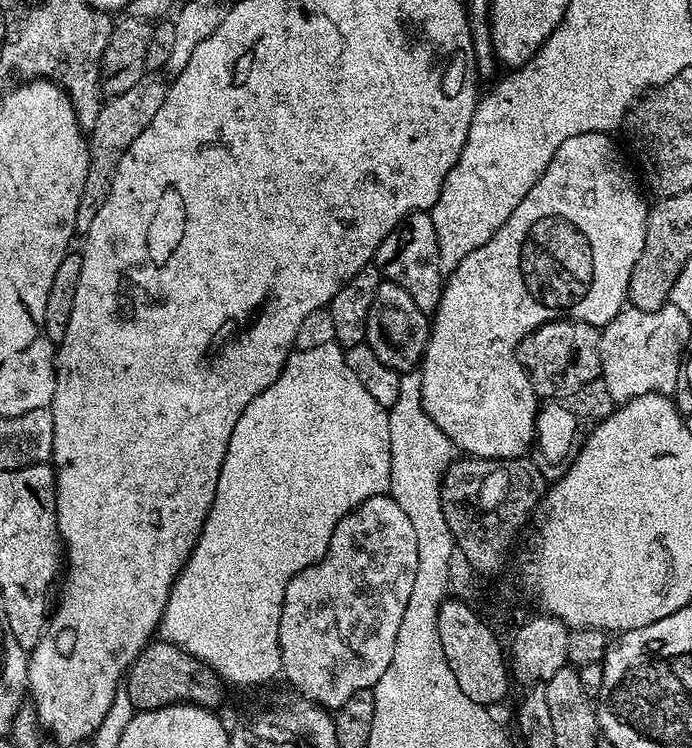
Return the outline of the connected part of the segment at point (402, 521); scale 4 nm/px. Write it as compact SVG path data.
M387 494L371 496L366 502L359 504L352 512L340 519L338 526L334 526L334 534L330 538L330 546L326 554L316 564L306 566L306 570L300 570L298 574L287 584L286 594L283 596L282 614L279 615L279 648L281 671L284 678L299 691L301 697L317 703L320 707L329 710L340 708L357 692L362 689L373 689L379 678L385 674L394 658L394 643L397 642L399 623L402 622L403 611L410 600L411 589L414 587L415 575L418 574L418 541L414 534L414 522L406 518L405 512L394 502L394 498Z

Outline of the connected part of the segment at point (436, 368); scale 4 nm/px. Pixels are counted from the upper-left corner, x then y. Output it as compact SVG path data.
M587 132L586 134L574 134L574 138L566 138L562 146L554 154L550 166L534 182L534 186L514 206L514 214L506 218L506 222L486 242L486 246L478 246L458 266L453 272L447 273L442 284L442 298L438 302L436 311L430 320L430 331L428 334L428 345L424 351L424 358L418 365L418 371L422 378L422 406L426 414L450 438L450 442L461 453L477 456L478 458L490 458L491 460L514 460L525 455L524 452L533 447L536 438L536 410L538 407L538 397L532 390L532 383L526 374L526 370L520 365L518 359L518 349L522 341L528 337L535 328L541 328L549 320L559 320L567 318L570 320L581 320L587 324L593 324L597 330L610 323L618 313L626 307L628 299L628 283L630 274L634 270L634 262L638 262L638 254L642 254L642 246L646 242L646 226L648 225L649 205L644 204L640 197L640 192L636 189L636 184L632 181L632 176L628 173L628 168L624 165L624 160L620 157L620 152L616 149L613 137L607 132Z

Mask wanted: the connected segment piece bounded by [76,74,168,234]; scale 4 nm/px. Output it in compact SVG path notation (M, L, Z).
M146 74L126 94L109 96L101 103L98 122L94 122L91 132L87 133L88 153L90 154L90 170L86 174L86 186L82 190L82 198L78 202L78 214L76 215L76 231L87 234L90 230L90 222L94 222L94 214L98 214L98 206L108 193L108 187L112 181L114 170L118 162L122 162L122 154L130 150L130 142L150 126L154 114L158 114L158 106L168 93L168 84L160 81L156 74Z

